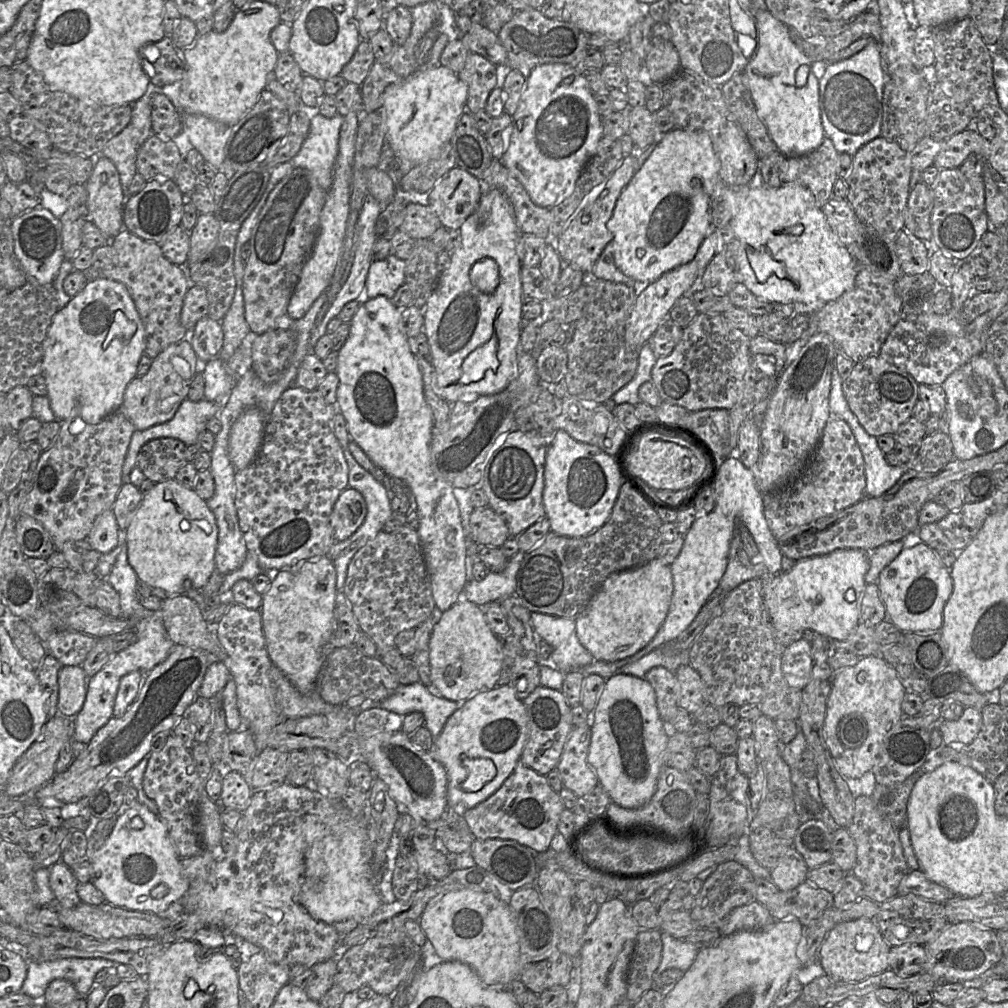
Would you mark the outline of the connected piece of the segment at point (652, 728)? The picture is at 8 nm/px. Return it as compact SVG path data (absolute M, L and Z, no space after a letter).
M615 673L605 680L594 712L587 714L587 725L591 727L587 761L611 802L636 809L645 805L656 791L671 730L662 721L655 691L645 678Z

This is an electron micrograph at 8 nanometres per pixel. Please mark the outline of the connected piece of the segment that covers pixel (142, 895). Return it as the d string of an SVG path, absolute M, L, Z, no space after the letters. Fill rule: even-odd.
M139 801L117 818L106 842L90 854L89 860L93 866L93 884L103 894L105 902L116 907L159 914L166 911L172 903L181 900L189 889L189 882L182 874L180 858L175 853L165 823L159 815L152 813ZM134 817L143 820L144 826L141 829L133 829L129 826L129 821ZM156 886L160 886L160 898L151 896L151 890Z

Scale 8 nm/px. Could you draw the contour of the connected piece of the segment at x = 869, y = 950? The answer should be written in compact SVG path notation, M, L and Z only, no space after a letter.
M861 918L840 923L830 931L820 950L820 963L826 975L835 981L860 982L889 969L890 950L878 926Z

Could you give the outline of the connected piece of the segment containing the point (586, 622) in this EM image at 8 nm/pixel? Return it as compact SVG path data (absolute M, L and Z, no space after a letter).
M658 558L630 570L612 573L575 618L576 636L594 660L613 662L630 657L647 646L657 634L668 614L672 594L673 578L670 565Z

